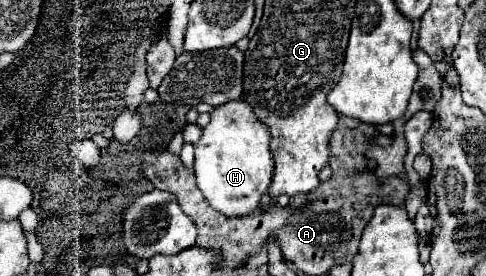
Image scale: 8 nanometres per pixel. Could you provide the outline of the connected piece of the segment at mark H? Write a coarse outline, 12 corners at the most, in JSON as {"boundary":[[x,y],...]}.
{"boundary":[[245,100],[211,110],[199,190],[245,216],[273,180],[269,128]]}

